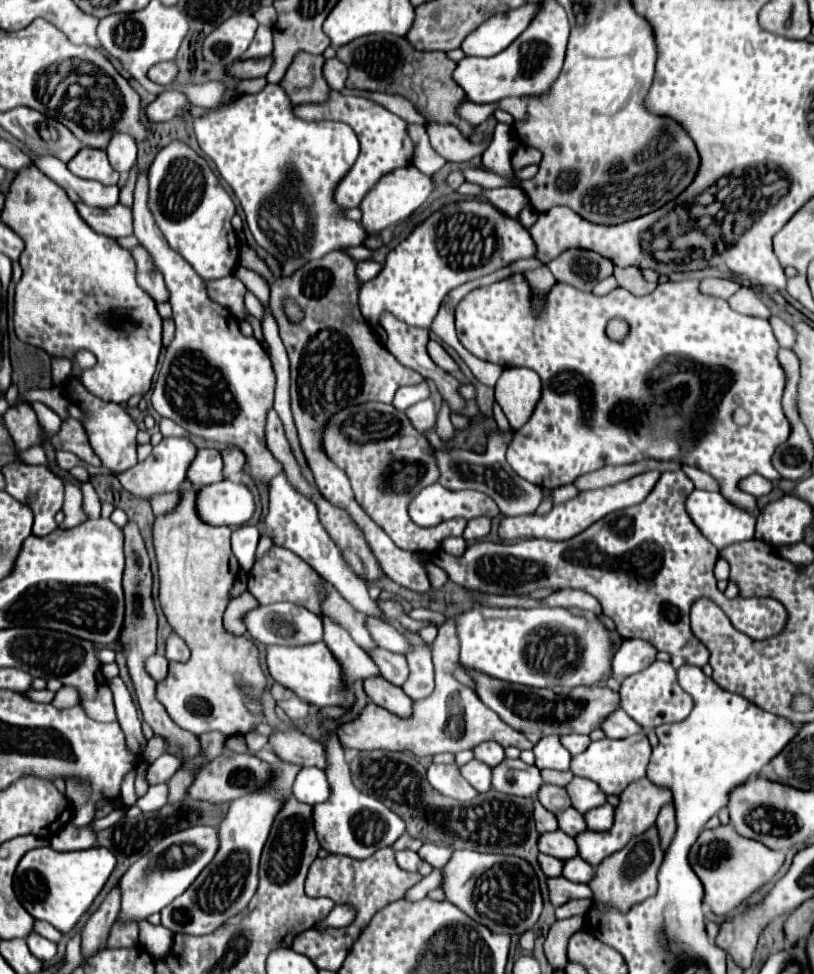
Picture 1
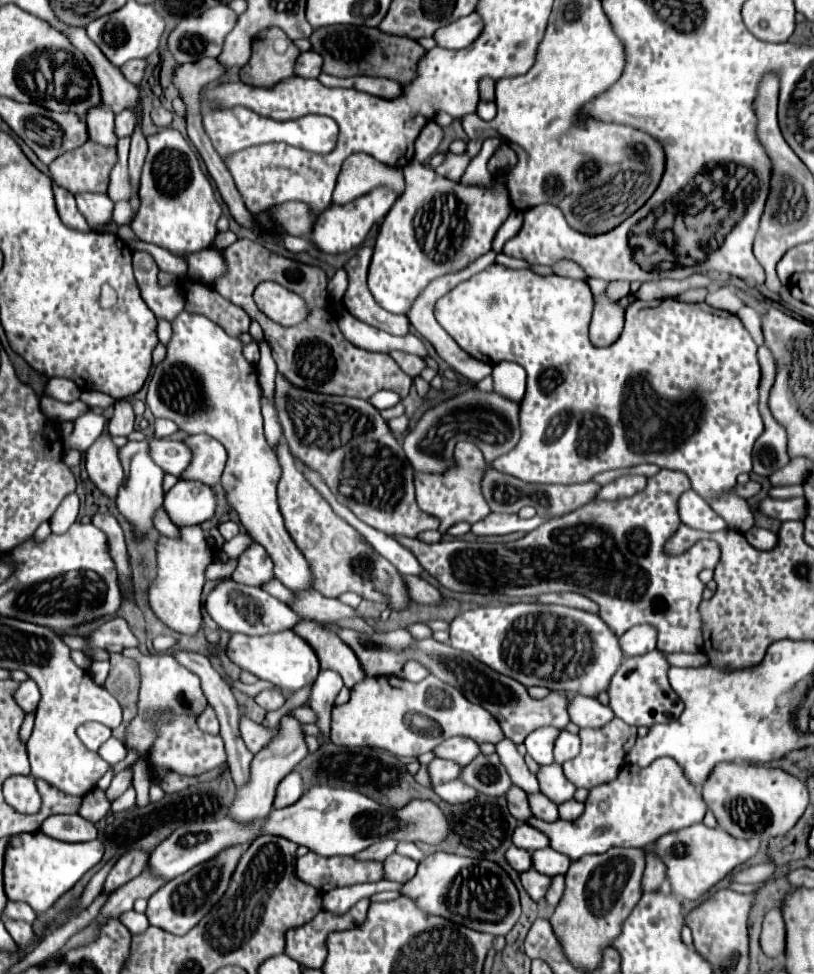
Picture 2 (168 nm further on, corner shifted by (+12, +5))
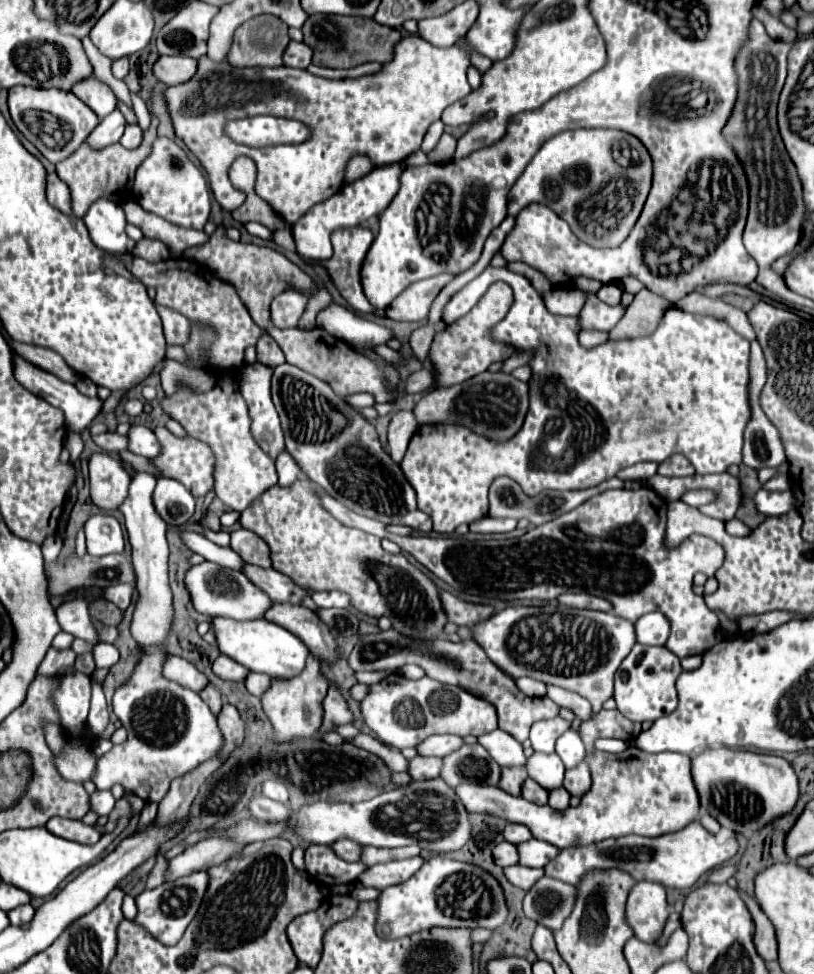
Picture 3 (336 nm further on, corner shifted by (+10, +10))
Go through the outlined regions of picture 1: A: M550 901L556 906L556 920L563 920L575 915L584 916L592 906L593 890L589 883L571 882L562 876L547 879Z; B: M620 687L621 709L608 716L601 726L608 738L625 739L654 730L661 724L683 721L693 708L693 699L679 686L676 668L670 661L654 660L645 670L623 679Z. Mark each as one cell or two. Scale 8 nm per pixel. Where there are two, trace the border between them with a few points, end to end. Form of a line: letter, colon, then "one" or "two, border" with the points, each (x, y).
A: two, border (591, 901), (585, 898), (575, 898), (556, 907)
B: two, border (621, 709), (633, 720), (645, 731)

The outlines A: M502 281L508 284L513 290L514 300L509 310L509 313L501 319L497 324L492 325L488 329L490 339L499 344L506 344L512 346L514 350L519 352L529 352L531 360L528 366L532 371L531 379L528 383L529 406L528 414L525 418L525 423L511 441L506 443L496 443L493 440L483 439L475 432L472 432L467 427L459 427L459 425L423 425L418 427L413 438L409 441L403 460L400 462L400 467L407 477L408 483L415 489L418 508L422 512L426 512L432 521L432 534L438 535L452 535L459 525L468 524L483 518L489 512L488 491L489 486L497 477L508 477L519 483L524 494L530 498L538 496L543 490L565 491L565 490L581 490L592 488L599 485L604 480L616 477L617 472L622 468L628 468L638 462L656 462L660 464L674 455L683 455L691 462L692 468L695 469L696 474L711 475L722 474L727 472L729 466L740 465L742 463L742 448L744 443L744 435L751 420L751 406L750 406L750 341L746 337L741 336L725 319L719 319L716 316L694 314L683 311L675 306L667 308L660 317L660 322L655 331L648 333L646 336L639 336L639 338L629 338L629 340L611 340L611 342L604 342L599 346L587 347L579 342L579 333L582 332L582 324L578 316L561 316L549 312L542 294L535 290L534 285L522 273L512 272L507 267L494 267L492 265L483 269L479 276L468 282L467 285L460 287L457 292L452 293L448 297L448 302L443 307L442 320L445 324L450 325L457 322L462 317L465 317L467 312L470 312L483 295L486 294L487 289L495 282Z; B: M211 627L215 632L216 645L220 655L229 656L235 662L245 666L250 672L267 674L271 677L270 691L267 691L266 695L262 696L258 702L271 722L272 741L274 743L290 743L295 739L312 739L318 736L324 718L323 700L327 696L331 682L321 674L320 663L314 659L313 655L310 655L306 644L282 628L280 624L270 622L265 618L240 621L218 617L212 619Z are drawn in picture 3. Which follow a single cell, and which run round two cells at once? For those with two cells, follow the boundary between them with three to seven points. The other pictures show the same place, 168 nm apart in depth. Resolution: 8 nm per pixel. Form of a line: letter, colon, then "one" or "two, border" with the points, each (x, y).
A: one
B: two, border (309, 654), (305, 666), (293, 678), (272, 679)

